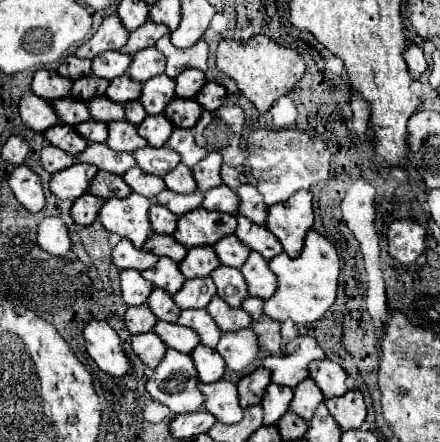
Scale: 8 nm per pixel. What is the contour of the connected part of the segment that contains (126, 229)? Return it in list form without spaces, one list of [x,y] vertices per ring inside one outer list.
[[[130,194],[124,200],[110,198],[102,204],[98,218],[108,232],[128,238],[136,248],[142,248],[152,228],[148,222],[150,200],[140,194]]]

